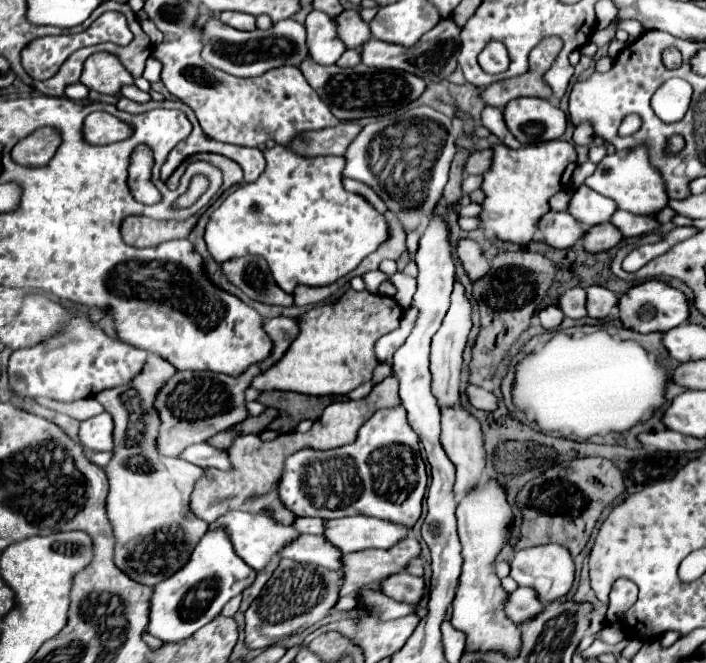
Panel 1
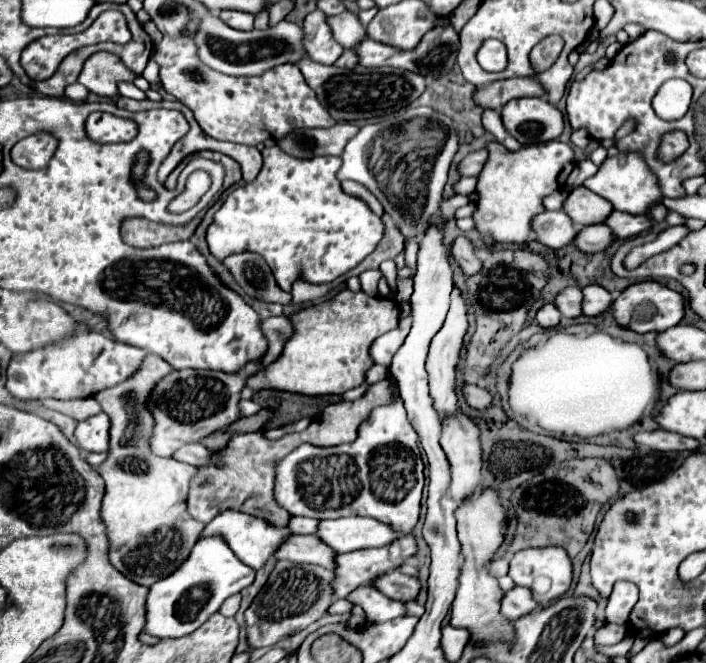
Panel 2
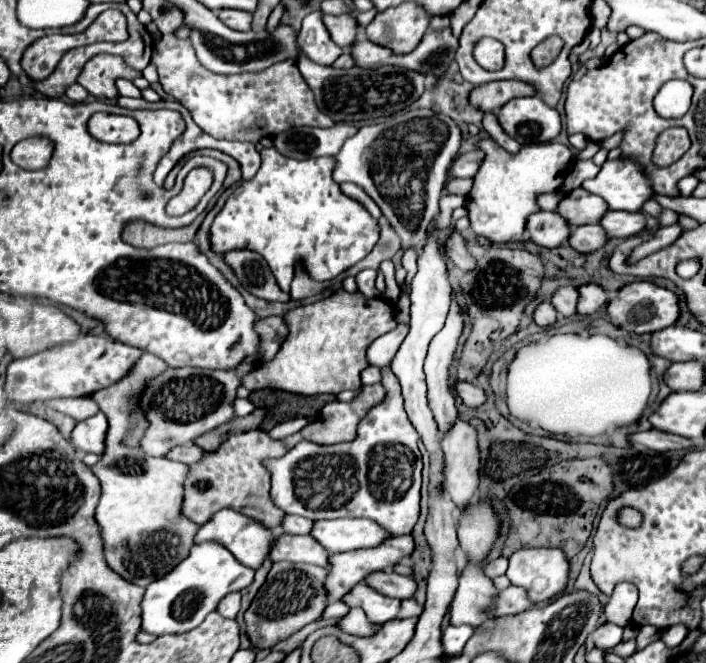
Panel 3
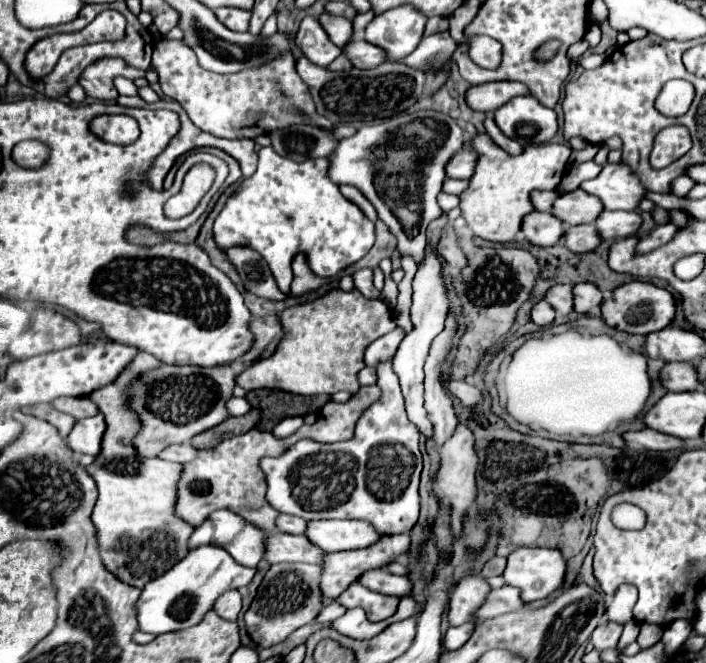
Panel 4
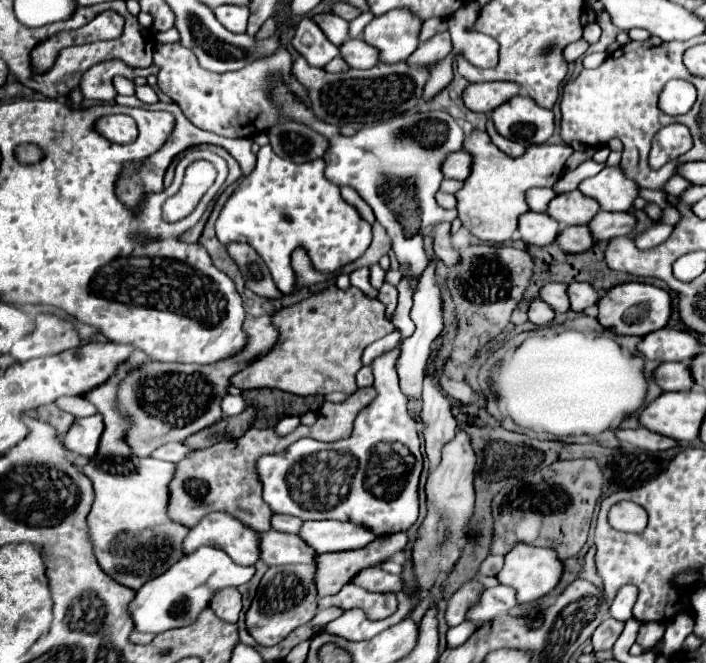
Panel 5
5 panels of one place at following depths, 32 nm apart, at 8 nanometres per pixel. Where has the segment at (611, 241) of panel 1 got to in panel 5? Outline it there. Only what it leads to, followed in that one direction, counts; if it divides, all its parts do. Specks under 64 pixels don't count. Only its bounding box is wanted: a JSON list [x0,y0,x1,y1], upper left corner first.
[556,226,594,252]

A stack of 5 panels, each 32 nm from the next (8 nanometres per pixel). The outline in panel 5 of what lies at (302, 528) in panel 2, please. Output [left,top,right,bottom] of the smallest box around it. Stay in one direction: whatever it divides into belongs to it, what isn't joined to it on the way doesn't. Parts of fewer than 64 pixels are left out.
[270,514,302,534]

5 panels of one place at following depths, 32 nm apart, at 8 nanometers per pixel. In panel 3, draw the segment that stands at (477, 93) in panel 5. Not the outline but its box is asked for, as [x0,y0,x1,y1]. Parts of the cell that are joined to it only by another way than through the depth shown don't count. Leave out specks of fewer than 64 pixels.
[470,80,534,112]

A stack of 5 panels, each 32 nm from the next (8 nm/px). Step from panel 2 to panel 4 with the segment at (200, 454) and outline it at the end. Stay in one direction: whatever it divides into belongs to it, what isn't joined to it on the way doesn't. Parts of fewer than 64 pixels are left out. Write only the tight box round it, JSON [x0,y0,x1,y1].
[158,444,196,462]

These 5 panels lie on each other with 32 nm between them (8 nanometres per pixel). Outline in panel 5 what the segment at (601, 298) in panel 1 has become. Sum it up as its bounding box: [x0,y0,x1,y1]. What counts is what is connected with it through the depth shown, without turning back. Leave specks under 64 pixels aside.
[568,282,598,312]

